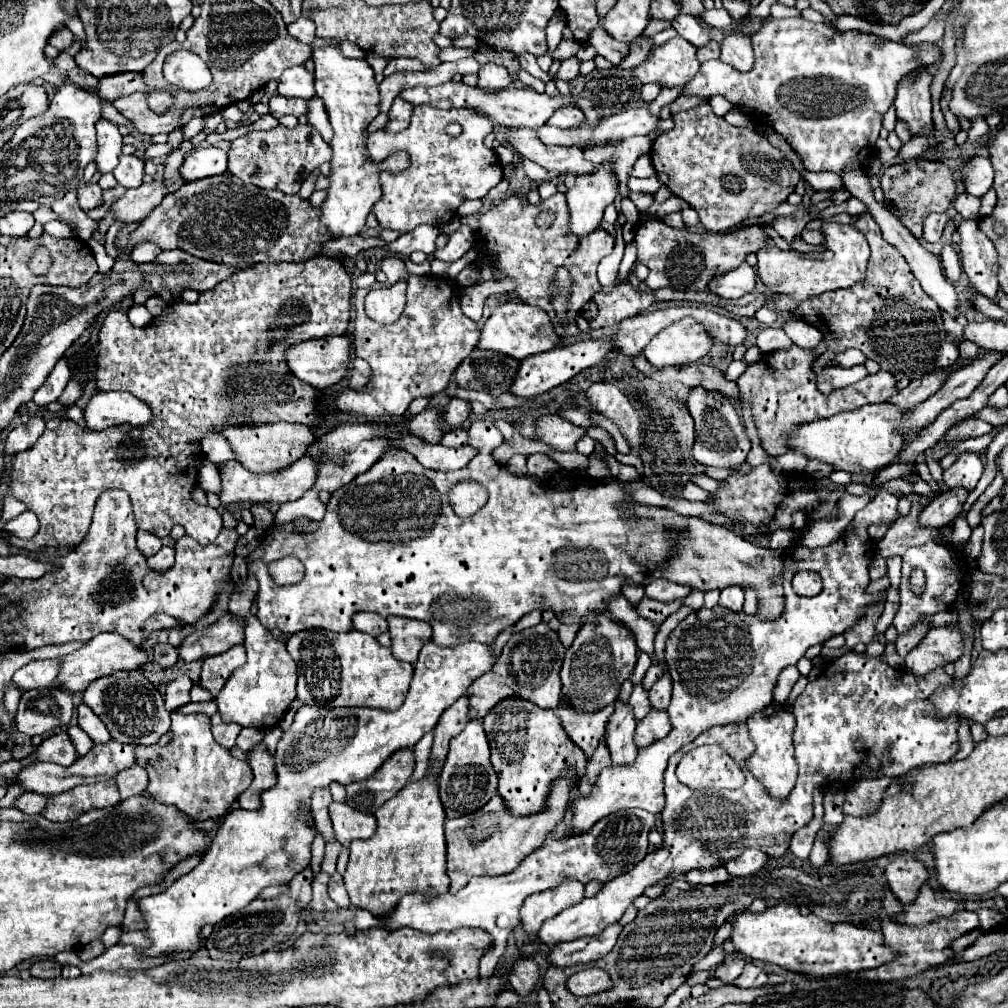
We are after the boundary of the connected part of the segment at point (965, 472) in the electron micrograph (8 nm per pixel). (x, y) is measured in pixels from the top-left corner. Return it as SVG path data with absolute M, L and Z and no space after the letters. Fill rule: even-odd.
M963 452L945 472L943 480L949 488L963 486L965 490L973 490L983 474L983 462L977 452Z

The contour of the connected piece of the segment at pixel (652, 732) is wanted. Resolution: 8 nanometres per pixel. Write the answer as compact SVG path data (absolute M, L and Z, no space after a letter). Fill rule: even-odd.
M651 708L651 712L643 720L637 722L635 740L637 740L637 746L641 748L645 744L651 744L653 740L665 738L669 732L671 732L671 722L669 722L667 712Z

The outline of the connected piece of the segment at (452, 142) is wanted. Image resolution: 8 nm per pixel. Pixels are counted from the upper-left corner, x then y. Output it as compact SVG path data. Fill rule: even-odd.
M415 108L409 126L399 132L399 134L389 134L389 132L373 132L367 138L367 154L373 162L385 160L393 150L407 150L411 156L411 166L405 172L399 174L389 174L381 172L381 198L375 202L373 212L379 220L381 228L397 230L401 234L411 232L413 228L427 224L427 226L443 226L453 218L453 210L457 212L459 204L465 200L473 198L483 198L491 188L495 188L503 180L503 168L499 164L499 158L491 148L483 144L483 138L493 130L493 122L487 116L477 116L477 112L469 112L467 108L463 110L439 110L439 108ZM449 122L459 122L463 132L457 138L451 138L445 134L445 126Z

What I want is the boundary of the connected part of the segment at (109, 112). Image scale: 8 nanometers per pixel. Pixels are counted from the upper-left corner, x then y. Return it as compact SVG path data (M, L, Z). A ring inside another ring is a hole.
M101 100L101 108L103 108L103 116L107 118L107 120L113 120L115 124L123 124L125 128L133 128L133 124L129 124L129 120L125 120L119 112L117 112L117 108L113 106L113 102L107 102L107 100Z

